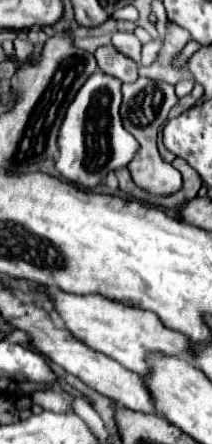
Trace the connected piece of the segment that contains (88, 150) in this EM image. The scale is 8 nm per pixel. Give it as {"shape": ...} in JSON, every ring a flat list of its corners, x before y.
{"shape":[[93,73,77,93,75,101,69,105,59,131,59,159,55,161,55,169,65,179,79,187,95,189,105,181,107,173,131,163,133,153,137,153,137,139,133,139,133,135,129,135,129,131,121,125,119,107,119,79,105,73]]}

